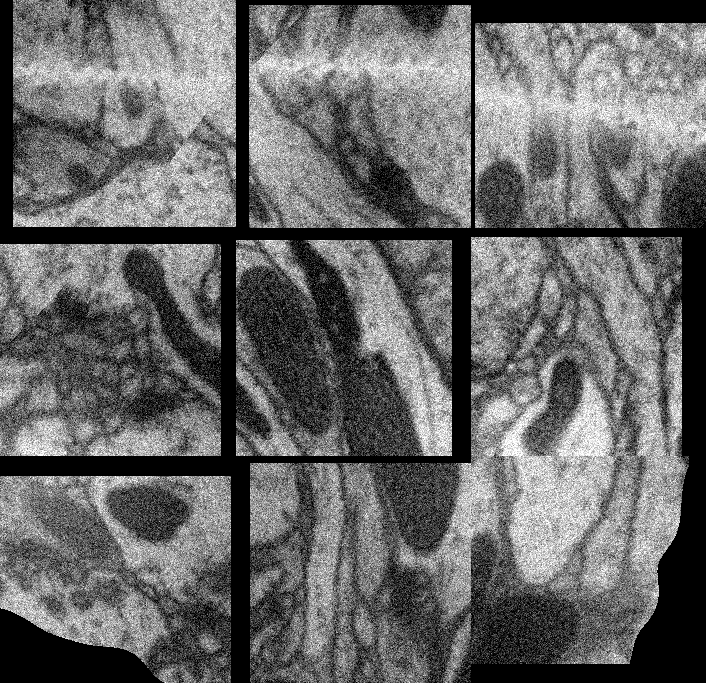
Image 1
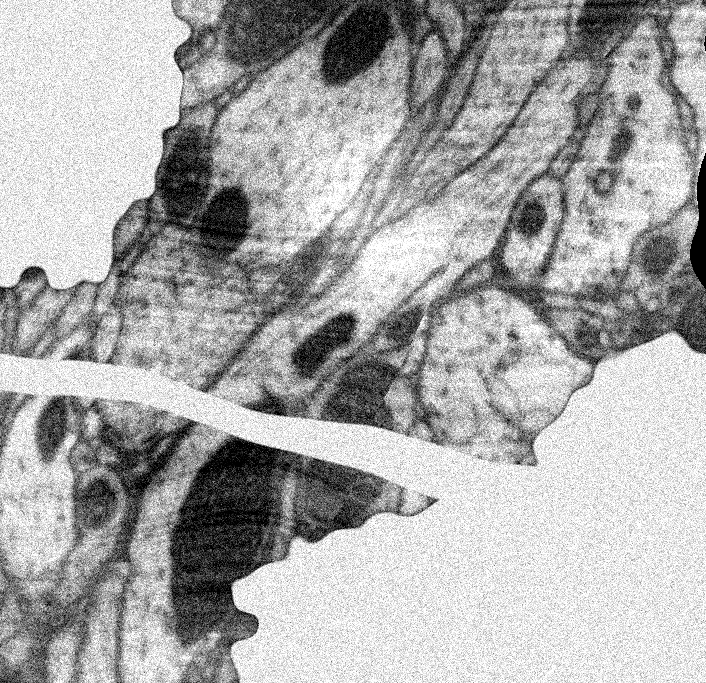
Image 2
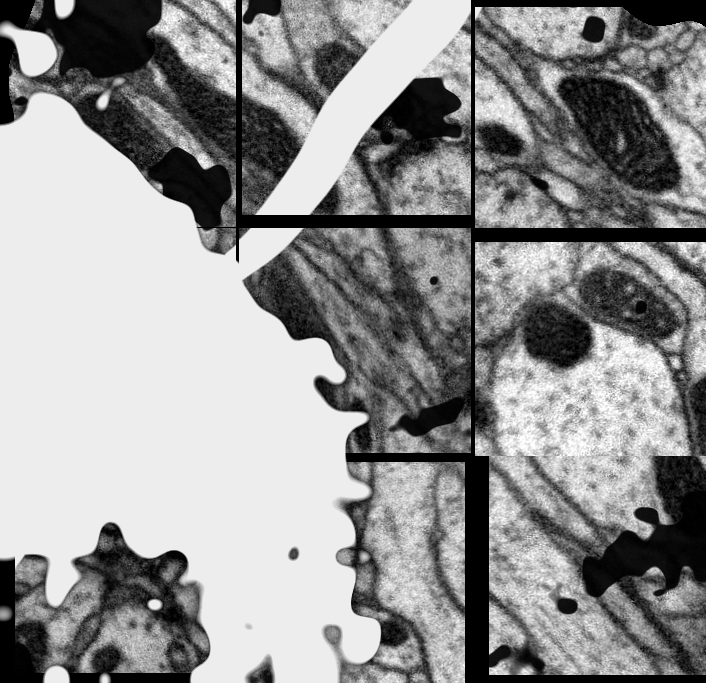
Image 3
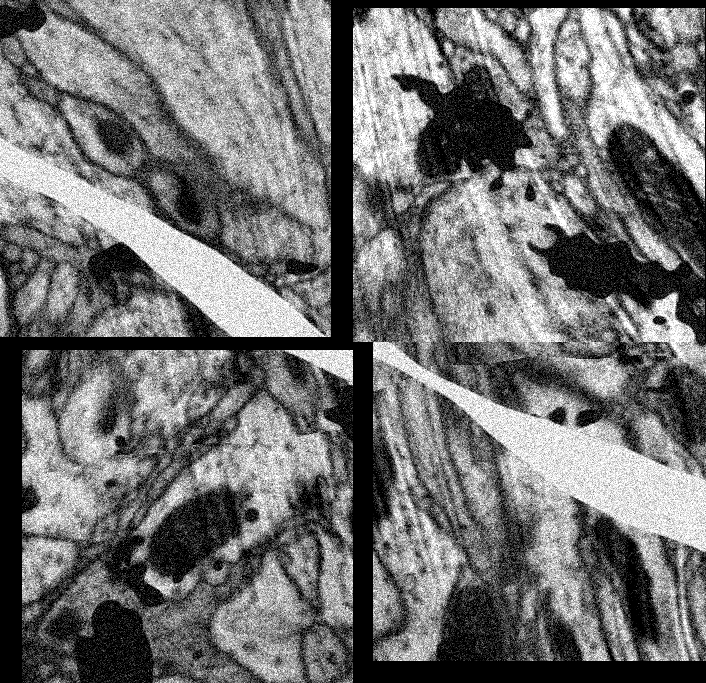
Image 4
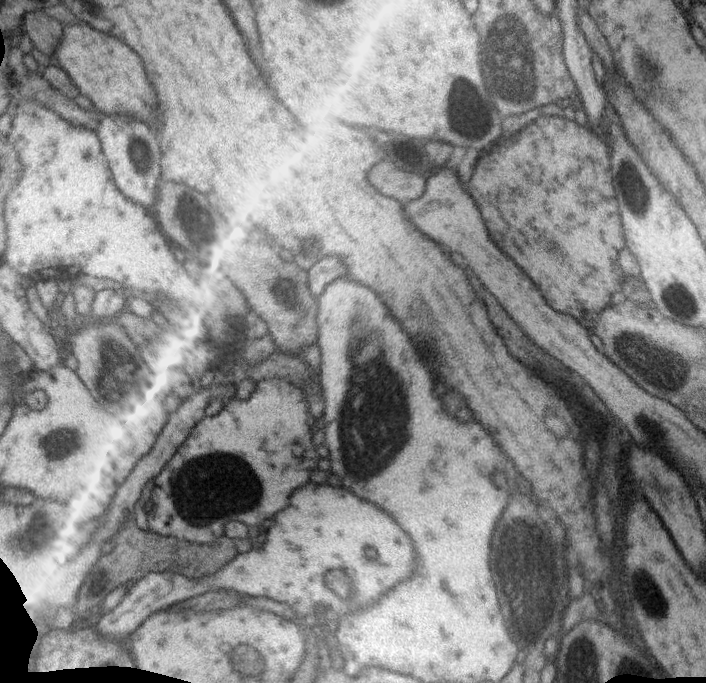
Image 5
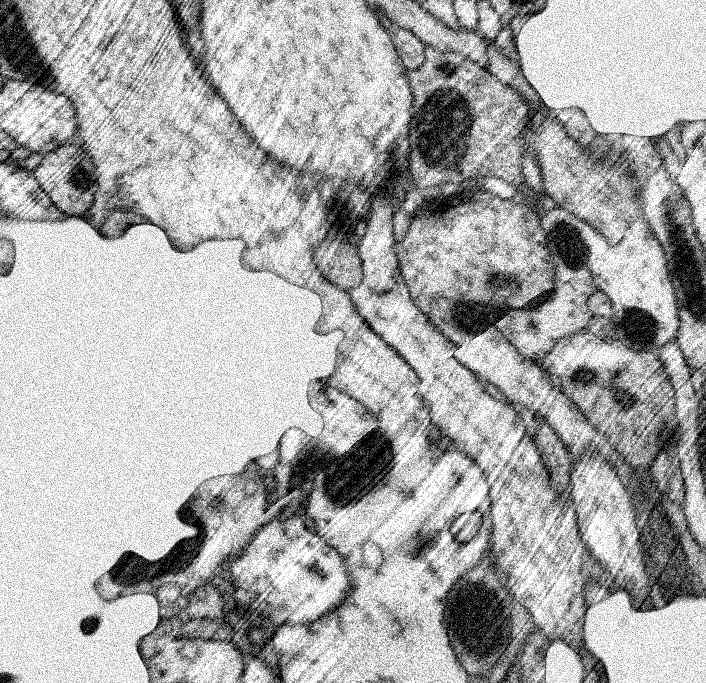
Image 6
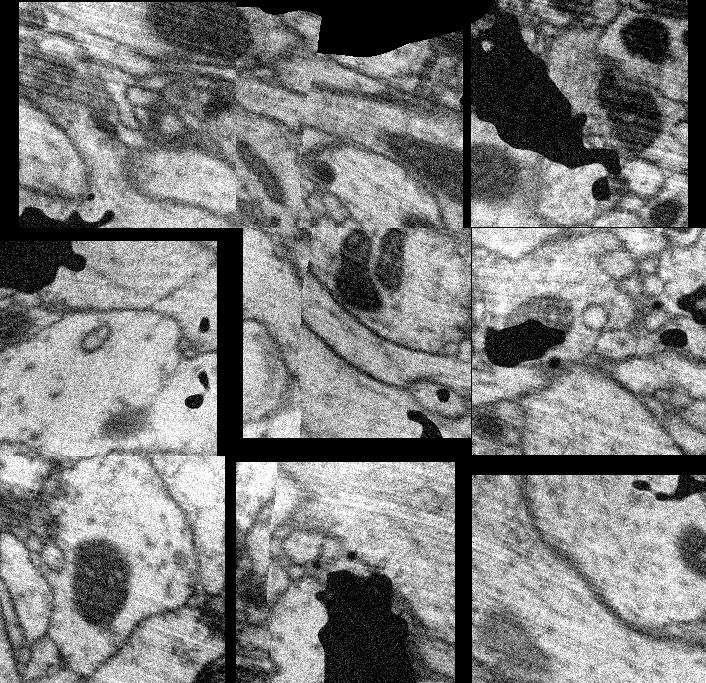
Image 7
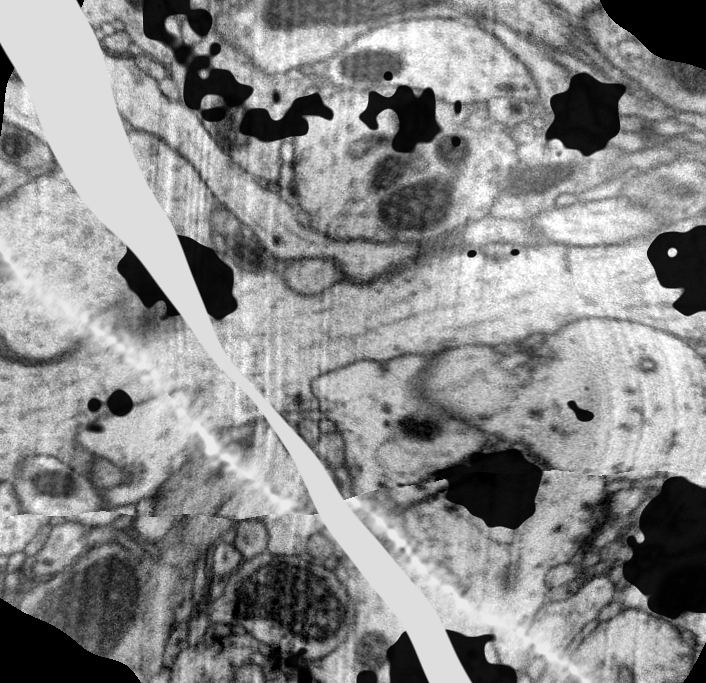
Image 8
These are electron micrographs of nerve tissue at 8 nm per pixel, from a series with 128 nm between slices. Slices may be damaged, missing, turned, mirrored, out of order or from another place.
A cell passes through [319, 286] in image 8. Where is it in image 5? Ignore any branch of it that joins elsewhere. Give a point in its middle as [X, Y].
[405, 187]

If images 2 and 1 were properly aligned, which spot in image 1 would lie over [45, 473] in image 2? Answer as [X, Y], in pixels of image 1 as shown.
[562, 408]

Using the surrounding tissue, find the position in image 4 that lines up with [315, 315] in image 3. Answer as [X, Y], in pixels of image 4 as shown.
[404, 419]

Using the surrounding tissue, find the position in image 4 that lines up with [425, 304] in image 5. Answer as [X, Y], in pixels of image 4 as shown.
[424, 395]

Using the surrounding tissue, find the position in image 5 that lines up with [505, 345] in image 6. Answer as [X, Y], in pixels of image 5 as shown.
[538, 297]

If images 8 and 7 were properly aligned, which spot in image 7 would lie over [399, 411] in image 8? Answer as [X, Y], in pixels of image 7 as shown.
[248, 415]

